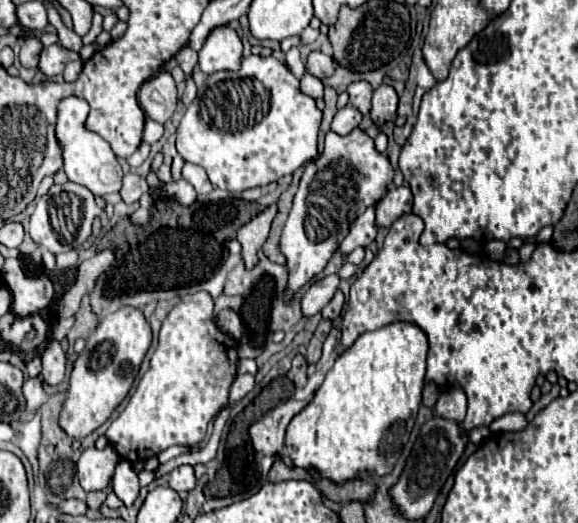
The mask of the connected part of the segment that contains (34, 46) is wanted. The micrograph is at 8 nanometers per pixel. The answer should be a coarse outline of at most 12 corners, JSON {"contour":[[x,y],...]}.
{"contour":[[37,35],[25,39],[19,61],[23,67],[37,67],[41,39]]}

